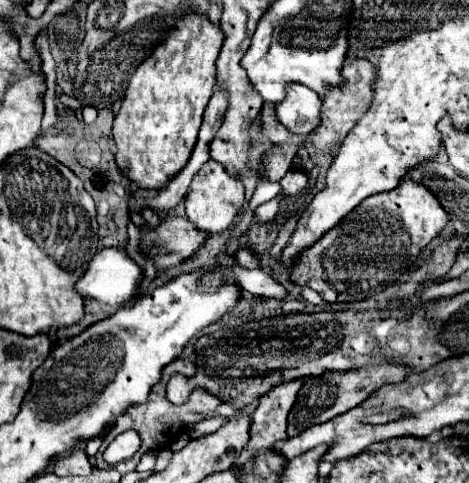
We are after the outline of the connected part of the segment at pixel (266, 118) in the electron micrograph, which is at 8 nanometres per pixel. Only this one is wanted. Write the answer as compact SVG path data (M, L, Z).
M263 103L263 109L261 109L261 131L263 135L271 141L271 143L281 143L287 139L287 129L277 123L277 117L275 117L275 105L273 103Z

